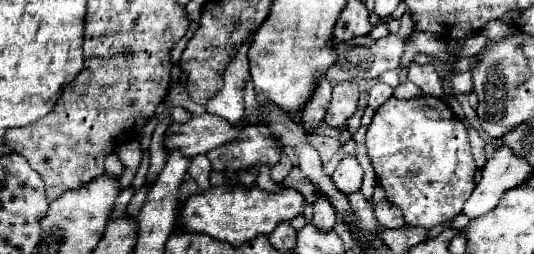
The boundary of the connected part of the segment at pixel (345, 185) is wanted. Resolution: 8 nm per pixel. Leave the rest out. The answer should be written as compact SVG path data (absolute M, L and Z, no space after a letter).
M345 157L331 177L341 191L359 191L363 181L363 169L355 157Z

